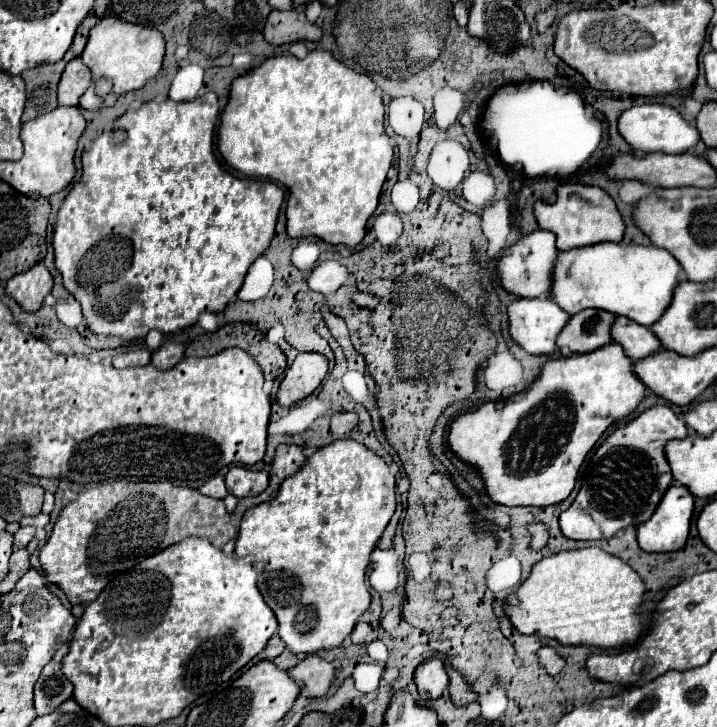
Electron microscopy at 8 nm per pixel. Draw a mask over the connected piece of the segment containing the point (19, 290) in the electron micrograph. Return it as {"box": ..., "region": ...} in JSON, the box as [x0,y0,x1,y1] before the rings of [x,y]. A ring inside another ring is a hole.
{"box":[5,262,53,312],"region":[[[39,262],[33,268],[29,268],[27,272],[13,276],[7,282],[5,292],[11,298],[15,298],[23,310],[37,312],[41,308],[45,296],[51,292],[51,288],[53,288],[53,278],[51,278],[49,270],[45,268],[45,264]]]}

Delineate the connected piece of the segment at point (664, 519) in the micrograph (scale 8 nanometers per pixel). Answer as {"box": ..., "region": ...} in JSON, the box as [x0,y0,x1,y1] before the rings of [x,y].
{"box":[637,484,693,552],"region":[[[671,484],[649,520],[637,526],[637,542],[645,552],[681,550],[689,536],[693,496],[687,488]]]}

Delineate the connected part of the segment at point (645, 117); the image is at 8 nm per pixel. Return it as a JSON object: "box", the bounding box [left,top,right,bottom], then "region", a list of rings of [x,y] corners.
{"box":[617,104,699,154],"region":[[[643,104],[627,108],[617,120],[619,134],[635,152],[665,152],[665,154],[685,154],[699,146],[699,132],[697,128],[689,126],[681,114],[669,106],[661,104]]]}

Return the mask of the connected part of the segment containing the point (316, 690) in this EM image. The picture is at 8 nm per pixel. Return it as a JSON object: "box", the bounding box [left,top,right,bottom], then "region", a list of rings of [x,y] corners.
{"box":[289,656,335,698],"region":[[[309,656],[301,660],[297,666],[293,666],[289,670],[289,676],[299,684],[303,696],[319,698],[327,694],[335,678],[335,668],[319,656]]]}

